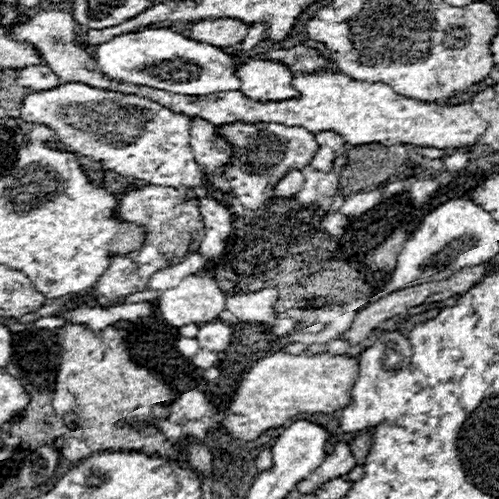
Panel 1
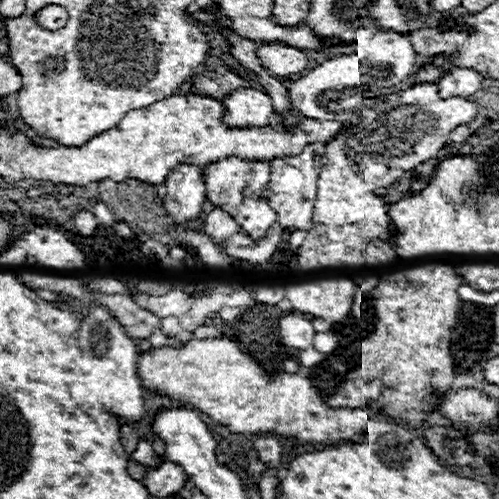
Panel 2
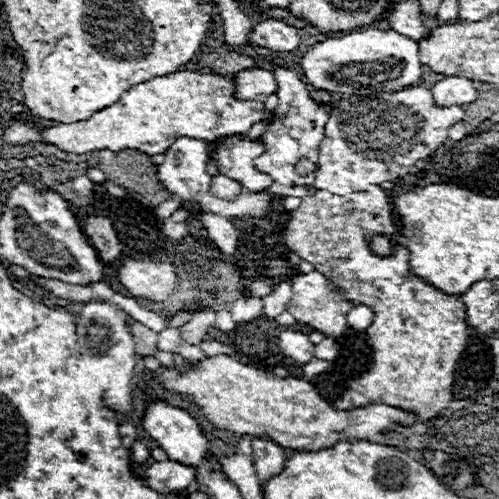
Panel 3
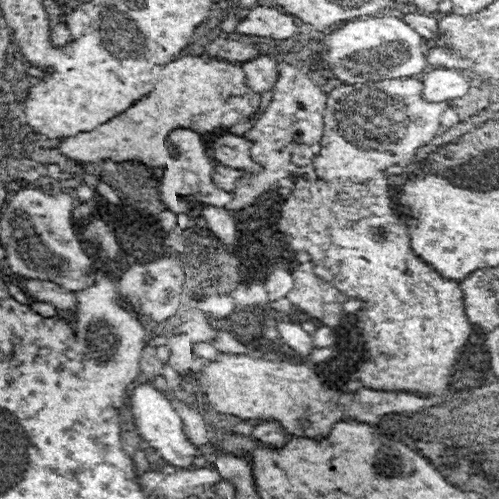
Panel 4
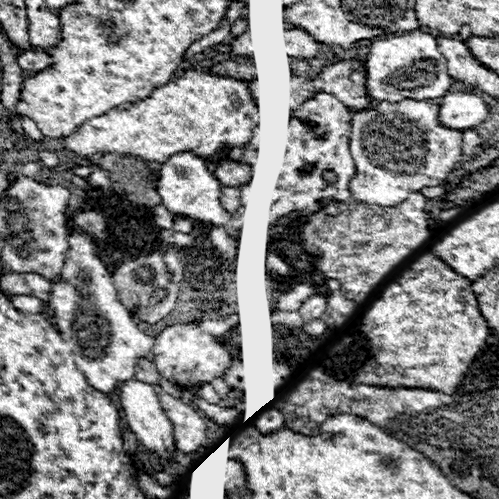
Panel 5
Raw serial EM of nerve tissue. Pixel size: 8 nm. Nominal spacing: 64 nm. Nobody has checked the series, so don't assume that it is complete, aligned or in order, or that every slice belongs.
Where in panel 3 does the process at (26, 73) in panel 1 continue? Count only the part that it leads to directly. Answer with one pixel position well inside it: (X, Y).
(453, 90)

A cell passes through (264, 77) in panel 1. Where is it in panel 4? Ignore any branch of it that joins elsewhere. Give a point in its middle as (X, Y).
(261, 75)

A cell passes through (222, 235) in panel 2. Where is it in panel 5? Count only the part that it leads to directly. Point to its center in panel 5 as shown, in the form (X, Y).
(230, 198)

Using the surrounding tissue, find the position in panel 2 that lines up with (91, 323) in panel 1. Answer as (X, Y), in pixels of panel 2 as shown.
(415, 292)

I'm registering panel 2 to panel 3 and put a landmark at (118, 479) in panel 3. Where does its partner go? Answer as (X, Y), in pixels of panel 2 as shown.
(119, 480)

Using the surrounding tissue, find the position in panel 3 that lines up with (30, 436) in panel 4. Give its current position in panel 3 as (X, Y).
(27, 425)

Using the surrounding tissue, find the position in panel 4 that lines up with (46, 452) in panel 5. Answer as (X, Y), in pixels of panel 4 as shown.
(37, 445)

